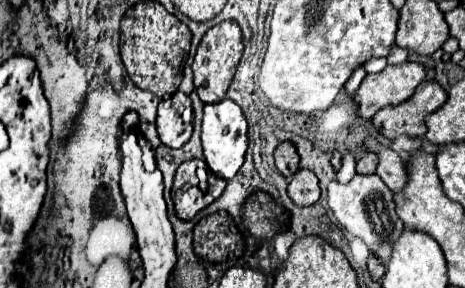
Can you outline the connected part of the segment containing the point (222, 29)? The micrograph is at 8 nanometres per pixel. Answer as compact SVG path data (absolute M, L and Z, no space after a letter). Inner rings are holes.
M224 20L220 24L212 26L204 34L204 38L198 46L198 52L194 56L194 64L192 64L194 86L196 86L202 102L210 104L210 102L220 102L224 98L226 88L230 86L230 80L232 80L236 66L240 62L240 56L242 56L242 30L240 30L238 22Z

